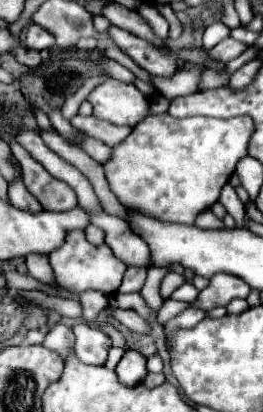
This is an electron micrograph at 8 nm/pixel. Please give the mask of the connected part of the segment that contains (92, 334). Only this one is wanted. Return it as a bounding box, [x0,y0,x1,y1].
[72,323,112,365]

